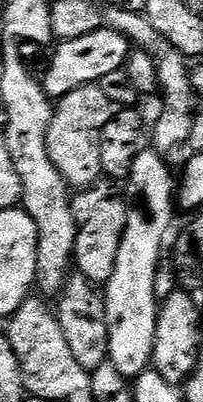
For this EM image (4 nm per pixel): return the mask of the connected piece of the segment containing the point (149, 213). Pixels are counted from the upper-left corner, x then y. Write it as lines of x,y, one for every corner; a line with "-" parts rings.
142,148
139,156
135,156
135,164
131,164
131,172
129,173
127,181
123,186
123,193
129,204
129,215
127,216
127,228
123,232
123,240
119,244
119,256
115,256
115,272
111,272
111,280
104,283
103,297
105,300
105,307
107,308
107,336
111,339
109,344
109,362
115,364
115,368
119,368
119,372
123,372
123,376
130,380
135,380
144,370
150,369
153,360
153,349
155,348
155,332
153,331
153,322
156,319
159,309
159,303
155,298
155,272
161,266
163,255
161,255
161,245
165,242
165,237
169,234
169,229
173,226
173,202
175,206
175,174
169,171
169,166
165,162
166,159
162,157
156,149

